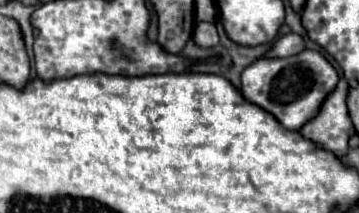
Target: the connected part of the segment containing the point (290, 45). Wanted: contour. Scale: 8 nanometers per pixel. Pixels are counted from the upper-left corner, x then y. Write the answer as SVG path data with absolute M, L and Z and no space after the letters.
M289 33L289 35L283 35L281 39L277 39L273 43L273 47L265 53L265 57L273 57L273 59L291 57L291 55L297 55L299 51L303 51L303 49L305 49L303 39L297 33Z

